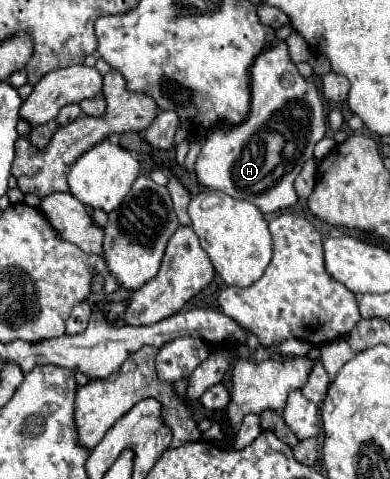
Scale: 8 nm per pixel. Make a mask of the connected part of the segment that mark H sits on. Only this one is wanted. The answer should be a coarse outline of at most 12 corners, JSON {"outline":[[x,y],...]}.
{"outline":[[283,41],[251,67],[251,113],[215,127],[197,181],[263,215],[327,123]]}

